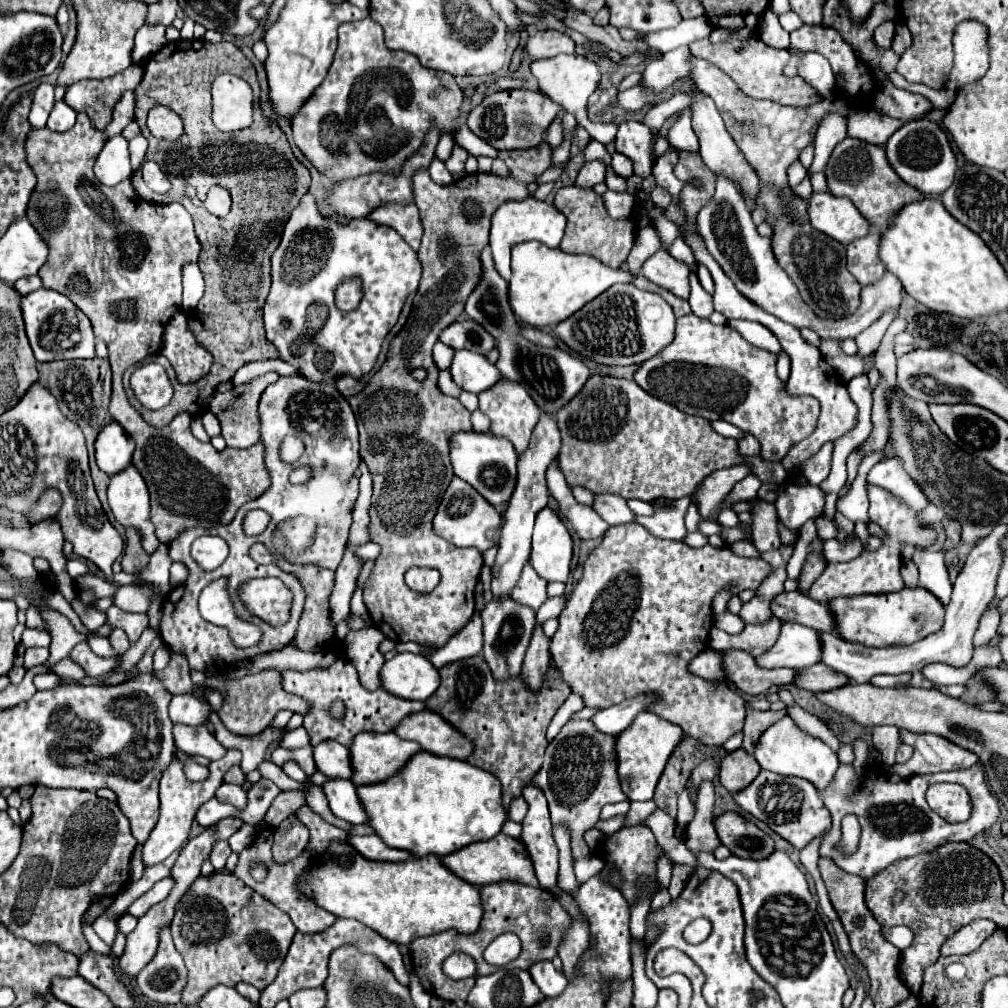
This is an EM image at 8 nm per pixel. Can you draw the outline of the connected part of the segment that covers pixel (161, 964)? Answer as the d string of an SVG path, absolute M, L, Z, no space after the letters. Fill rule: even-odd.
M164 929L160 933L160 945L158 945L158 953L156 957L138 973L136 977L136 985L138 991L142 995L146 995L150 1001L160 1003L160 1005L174 1005L180 1003L182 999L182 989L186 987L186 965L182 961L182 955L176 951L172 937L170 937L170 929Z

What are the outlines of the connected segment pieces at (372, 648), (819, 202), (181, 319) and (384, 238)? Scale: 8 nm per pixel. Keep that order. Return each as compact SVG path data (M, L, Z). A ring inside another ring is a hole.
M376 627L350 631L344 637L344 653L346 653L348 661L356 665L362 685L370 691L380 687L378 671L384 663L384 657L378 651L380 641L384 641L384 635Z
M812 193L808 199L808 217L810 225L828 237L836 239L842 245L848 245L850 241L868 235L868 221L860 215L860 211L850 203L846 197L834 197L832 193Z
M178 311L166 325L160 353L170 361L180 383L198 381L212 365L212 355L196 343L182 311Z
M306 193L292 211L282 231L280 245L271 257L271 287L264 305L266 337L276 345L280 359L290 363L308 381L330 383L338 377L360 379L372 371L380 345L398 321L406 295L418 289L420 273L422 267L416 251L392 227L380 227L370 219L352 219L346 227L340 227L338 223L324 219L318 213L314 197ZM354 275L362 279L364 297L358 309L342 315L334 305L334 291L340 281Z

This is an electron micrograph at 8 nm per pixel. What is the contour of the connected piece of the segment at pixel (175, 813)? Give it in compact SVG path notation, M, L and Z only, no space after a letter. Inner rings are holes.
M228 749L226 757L220 761L212 761L210 763L210 777L206 781L198 781L198 783L190 783L184 777L182 771L182 761L172 761L170 769L164 771L162 779L160 779L160 819L158 825L154 827L154 831L150 833L150 839L144 845L144 861L148 861L150 865L156 865L160 861L164 861L166 857L170 857L184 841L188 841L188 833L190 833L190 825L194 821L194 815L198 811L198 805L202 805L204 801L208 801L212 797L212 793L216 793L218 785L222 783L224 773L232 767L240 763L240 751L236 749Z

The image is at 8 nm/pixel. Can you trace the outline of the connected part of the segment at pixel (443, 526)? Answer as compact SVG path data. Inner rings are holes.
M454 477L436 511L434 531L436 531L436 535L454 543L456 547L476 547L478 551L484 553L486 549L496 545L494 537L498 535L500 523L502 523L500 513L474 487L466 485L466 481L462 481L462 479Z

